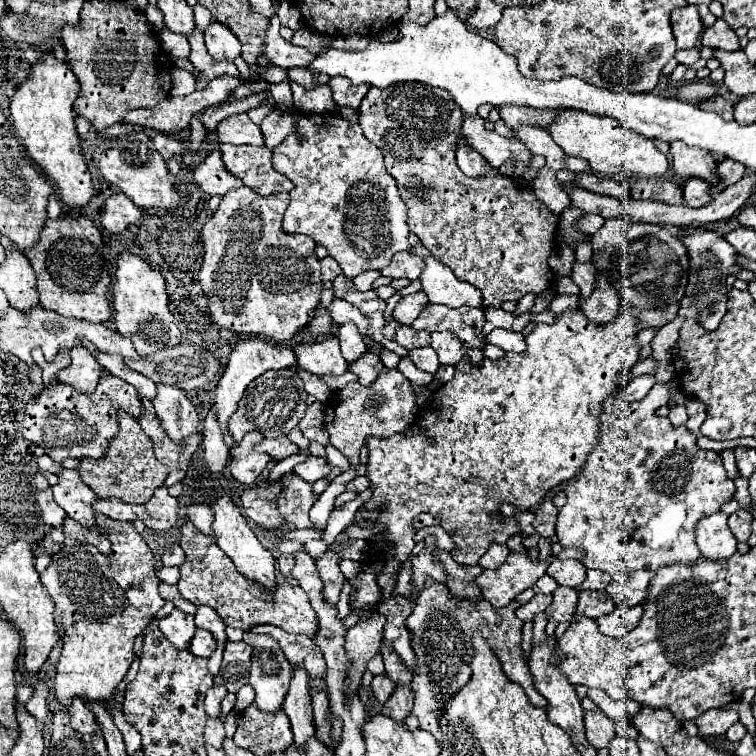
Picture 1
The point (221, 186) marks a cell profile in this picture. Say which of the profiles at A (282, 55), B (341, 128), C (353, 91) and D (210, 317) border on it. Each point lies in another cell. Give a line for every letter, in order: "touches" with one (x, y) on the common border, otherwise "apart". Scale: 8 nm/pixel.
A: apart
B: apart
C: apart
D: touches (232, 189)

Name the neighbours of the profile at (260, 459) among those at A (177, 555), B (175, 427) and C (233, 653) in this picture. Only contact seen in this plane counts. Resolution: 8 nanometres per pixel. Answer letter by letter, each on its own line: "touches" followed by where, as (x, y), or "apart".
A: apart
B: apart
C: apart

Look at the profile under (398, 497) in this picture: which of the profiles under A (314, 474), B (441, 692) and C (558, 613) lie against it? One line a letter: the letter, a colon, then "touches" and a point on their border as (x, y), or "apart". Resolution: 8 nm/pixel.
A: apart
B: touches (412, 634)
C: apart

